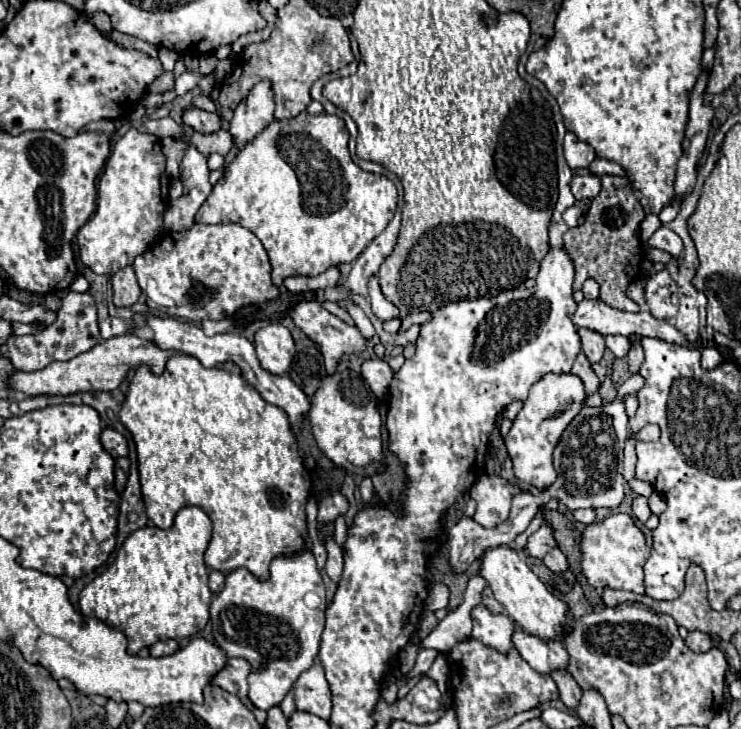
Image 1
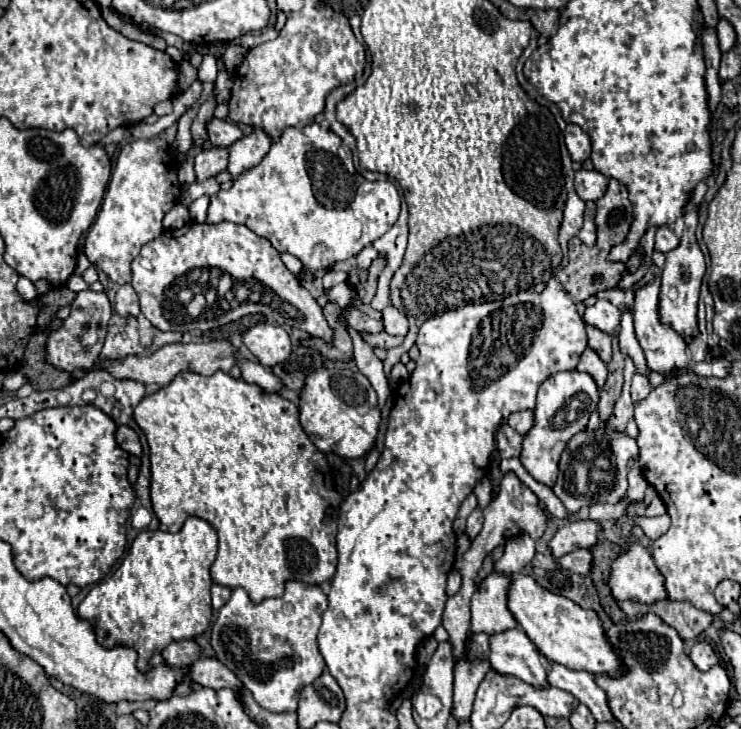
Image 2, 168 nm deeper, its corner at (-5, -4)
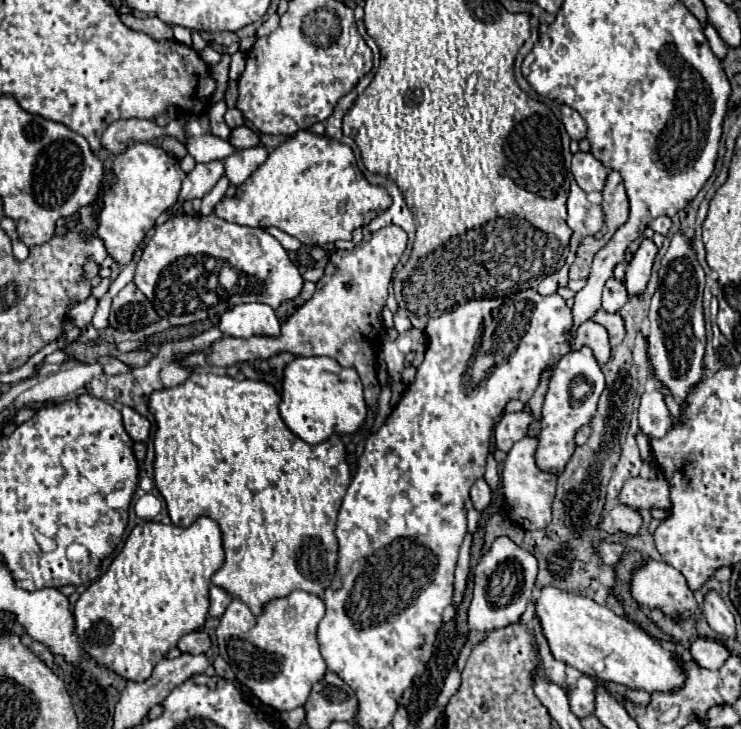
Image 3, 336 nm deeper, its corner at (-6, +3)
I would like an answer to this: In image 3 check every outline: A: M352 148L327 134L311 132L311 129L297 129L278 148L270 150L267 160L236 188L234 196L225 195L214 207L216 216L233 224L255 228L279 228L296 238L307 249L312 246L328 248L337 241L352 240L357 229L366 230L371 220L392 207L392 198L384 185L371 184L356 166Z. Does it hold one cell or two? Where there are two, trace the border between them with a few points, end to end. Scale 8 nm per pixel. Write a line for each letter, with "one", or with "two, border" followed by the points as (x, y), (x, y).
A: one

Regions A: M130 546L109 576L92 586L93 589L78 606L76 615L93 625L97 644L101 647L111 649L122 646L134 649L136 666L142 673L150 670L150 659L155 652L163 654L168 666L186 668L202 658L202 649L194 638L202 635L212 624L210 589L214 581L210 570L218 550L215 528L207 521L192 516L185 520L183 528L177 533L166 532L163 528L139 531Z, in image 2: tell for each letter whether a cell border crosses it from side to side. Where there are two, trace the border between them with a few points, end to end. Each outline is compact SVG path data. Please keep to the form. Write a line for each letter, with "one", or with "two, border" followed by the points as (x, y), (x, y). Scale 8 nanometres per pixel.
A: two, border (193, 639), (182, 638), (174, 640), (162, 652)

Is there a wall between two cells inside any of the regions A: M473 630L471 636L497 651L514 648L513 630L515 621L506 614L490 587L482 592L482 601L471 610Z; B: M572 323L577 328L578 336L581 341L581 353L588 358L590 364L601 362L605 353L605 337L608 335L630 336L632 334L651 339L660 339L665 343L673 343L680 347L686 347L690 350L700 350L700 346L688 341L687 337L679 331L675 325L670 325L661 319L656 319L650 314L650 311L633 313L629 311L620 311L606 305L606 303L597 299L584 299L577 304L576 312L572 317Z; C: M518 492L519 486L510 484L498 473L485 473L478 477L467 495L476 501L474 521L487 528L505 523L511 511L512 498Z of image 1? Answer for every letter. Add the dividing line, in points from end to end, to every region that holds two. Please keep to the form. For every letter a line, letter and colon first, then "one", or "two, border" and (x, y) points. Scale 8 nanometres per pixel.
A: two, border (480, 602), (483, 602), (493, 612), (505, 613)
B: two, border (577, 328), (585, 327), (596, 330), (604, 337)
C: one

